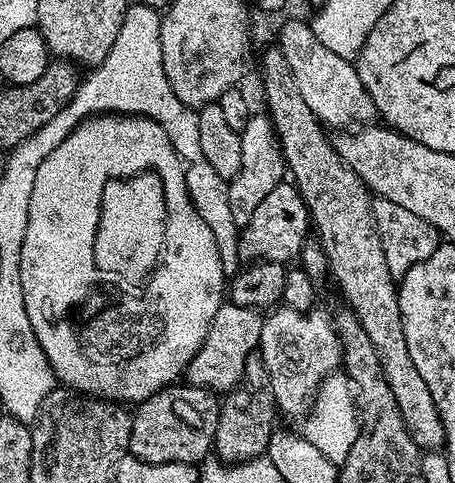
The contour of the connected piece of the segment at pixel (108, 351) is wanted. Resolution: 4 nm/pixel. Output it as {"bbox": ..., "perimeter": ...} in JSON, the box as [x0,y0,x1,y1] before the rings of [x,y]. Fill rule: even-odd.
{"bbox":[19,113,227,405],"perimeter":[[[98,113],[91,115],[73,128],[71,134],[62,141],[49,156],[42,161],[39,169],[35,169],[35,185],[31,189],[31,205],[27,209],[27,231],[23,233],[23,249],[19,257],[19,281],[23,289],[23,305],[27,305],[27,321],[31,321],[31,329],[35,329],[35,337],[47,357],[53,370],[53,378],[58,384],[64,385],[68,390],[83,395],[92,395],[95,399],[107,399],[111,403],[122,405],[136,405],[157,391],[176,384],[184,376],[185,367],[199,353],[203,341],[207,337],[207,329],[219,313],[223,300],[227,295],[227,274],[225,275],[226,260],[221,258],[219,249],[215,245],[215,237],[199,217],[195,205],[189,196],[187,181],[185,180],[185,164],[175,153],[167,133],[153,119],[145,115],[127,115],[124,113]],[[155,178],[157,186],[163,191],[163,220],[165,219],[165,244],[159,247],[159,258],[149,274],[153,283],[145,287],[145,291],[137,291],[137,295],[129,295],[125,299],[125,291],[120,291],[118,286],[102,279],[102,269],[95,261],[95,241],[97,227],[100,225],[101,209],[103,207],[103,193],[107,185],[116,179],[142,179]]]}

